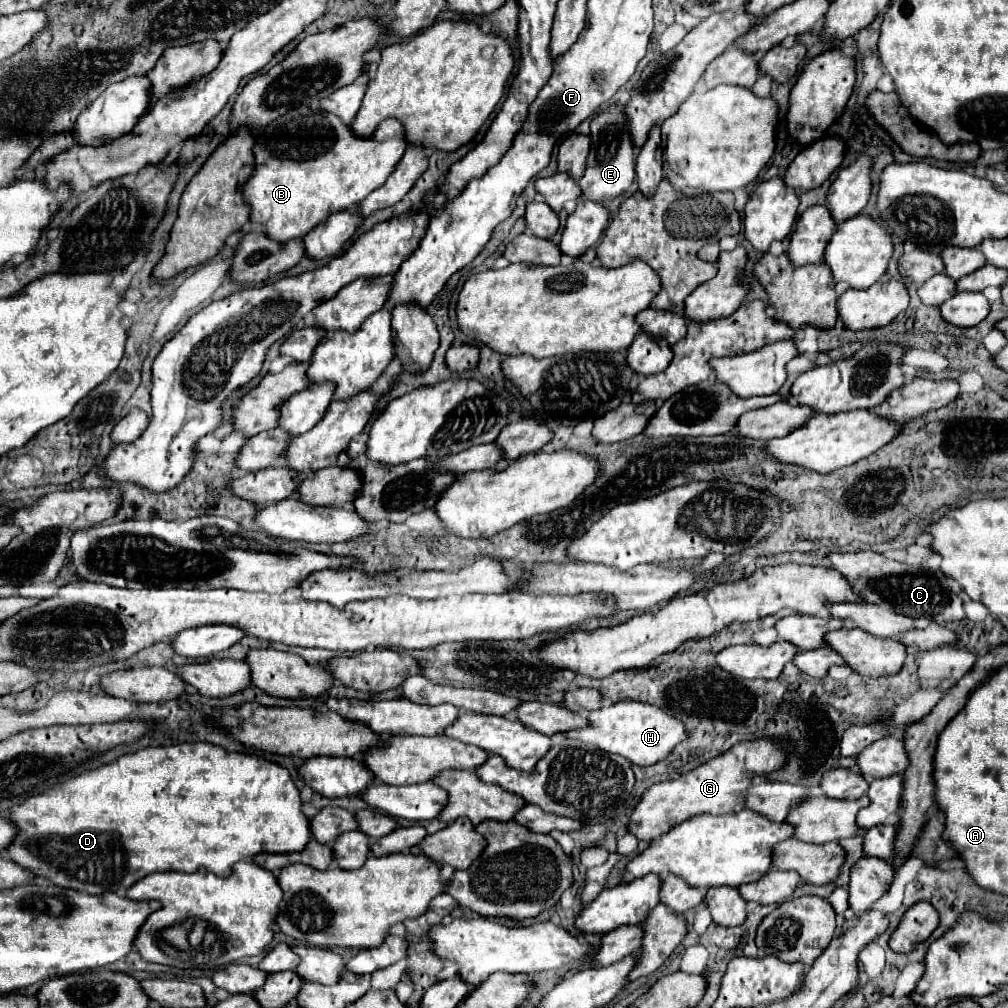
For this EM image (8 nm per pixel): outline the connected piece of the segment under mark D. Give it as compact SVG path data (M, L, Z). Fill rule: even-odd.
M181 743L181 745L169 745L169 747L145 747L139 749L133 755L123 755L113 763L107 763L99 769L85 771L77 775L71 781L65 781L61 785L51 787L49 791L41 795L33 795L27 801L23 801L19 807L11 809L11 819L19 827L19 837L15 837L13 845L9 847L9 857L39 873L41 877L51 879L53 883L61 887L71 887L77 891L85 893L117 893L123 897L125 891L135 885L139 879L145 875L157 873L157 871L179 871L179 873L195 873L199 869L213 871L219 877L229 877L231 875L231 865L235 865L241 859L253 859L259 853L293 853L293 851L303 851L307 843L311 841L311 831L309 831L309 817L303 813L303 801L301 793L295 787L289 771L273 761L267 761L261 755L255 753L239 753L239 751L227 751L219 745L213 743Z

